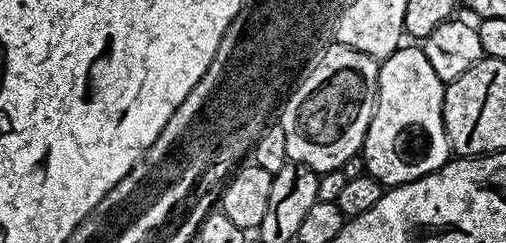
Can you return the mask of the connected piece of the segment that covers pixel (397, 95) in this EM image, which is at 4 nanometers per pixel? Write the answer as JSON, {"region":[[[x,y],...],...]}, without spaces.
{"region":[[[403,44],[396,52],[381,59],[378,67],[378,94],[374,97],[372,120],[368,124],[368,132],[362,141],[360,156],[366,165],[366,173],[371,174],[383,187],[403,186],[406,182],[416,180],[425,174],[436,172],[444,163],[451,161],[450,141],[444,128],[442,109],[444,108],[444,83],[432,64],[428,64],[428,56],[424,56],[421,45]]]}

